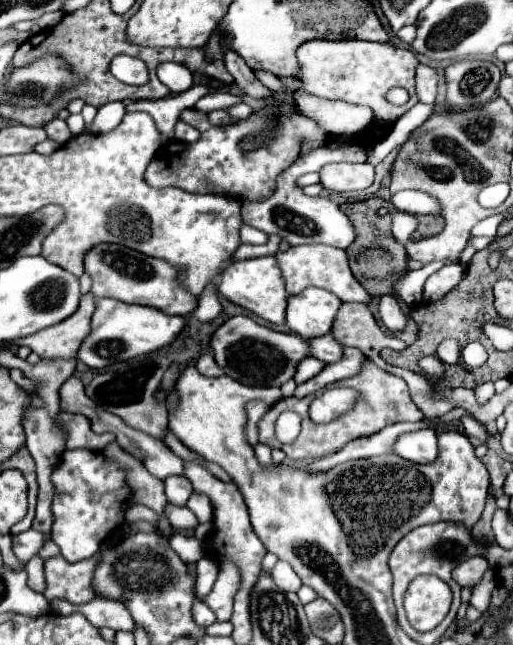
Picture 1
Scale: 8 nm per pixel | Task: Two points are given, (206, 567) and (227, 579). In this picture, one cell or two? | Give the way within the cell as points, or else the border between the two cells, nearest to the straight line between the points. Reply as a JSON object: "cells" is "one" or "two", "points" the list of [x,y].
{"cells":"two","points":[[203,602],[203,599],[213,589],[213,583],[215,583],[215,579],[217,579],[219,574],[218,562]]}

